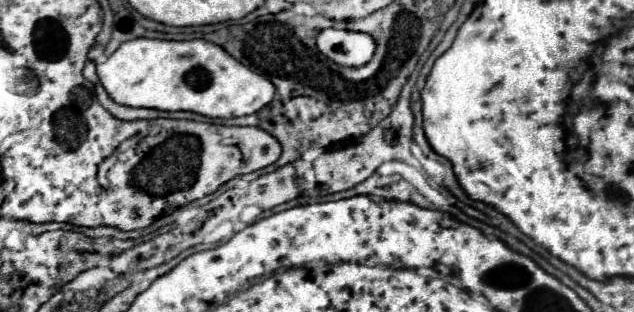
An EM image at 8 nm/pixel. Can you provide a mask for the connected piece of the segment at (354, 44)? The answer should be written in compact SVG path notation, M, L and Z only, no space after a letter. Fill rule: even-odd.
M326 28L316 38L318 50L344 68L360 68L366 66L374 52L376 40L366 32L352 32L352 30L336 30Z

